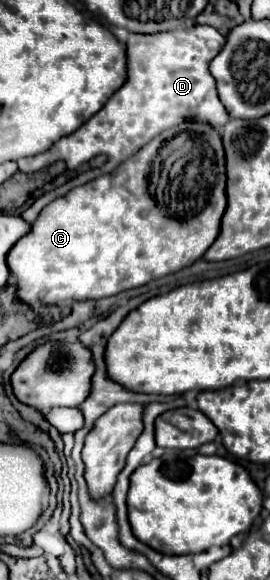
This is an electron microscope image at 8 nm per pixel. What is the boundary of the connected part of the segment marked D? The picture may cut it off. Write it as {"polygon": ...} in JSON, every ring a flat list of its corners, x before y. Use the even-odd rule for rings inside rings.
{"polygon":[[208,25,166,31,164,35,130,35,126,41,128,79,124,81,124,87,120,87,106,101,106,105,72,135,58,139,44,153,20,159,18,169,38,171,62,159,66,161,68,171,74,171,98,153,106,153,108,165,114,169,138,153,156,135,170,127,182,125,184,121,210,123,210,127,222,129,230,117,218,99,208,65,220,53,224,43,226,39]]}

